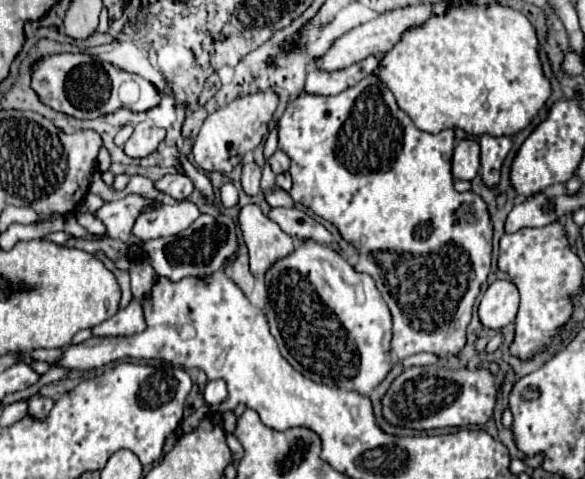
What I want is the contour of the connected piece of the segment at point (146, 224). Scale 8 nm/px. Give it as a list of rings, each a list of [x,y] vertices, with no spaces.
[[[177,201],[173,205],[161,205],[157,209],[141,213],[141,217],[135,221],[133,235],[145,243],[159,237],[177,235],[179,231],[187,229],[197,217],[199,209],[191,201]]]

